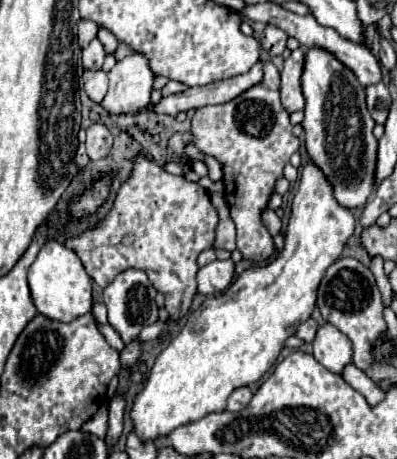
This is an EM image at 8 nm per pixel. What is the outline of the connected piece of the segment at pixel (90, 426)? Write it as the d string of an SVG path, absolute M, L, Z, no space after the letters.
M103 404L103 406L99 408L99 412L97 412L89 422L83 424L83 430L85 430L85 432L89 430L91 434L105 438L105 434L107 434L107 412L109 412L109 408L107 408L107 404Z

